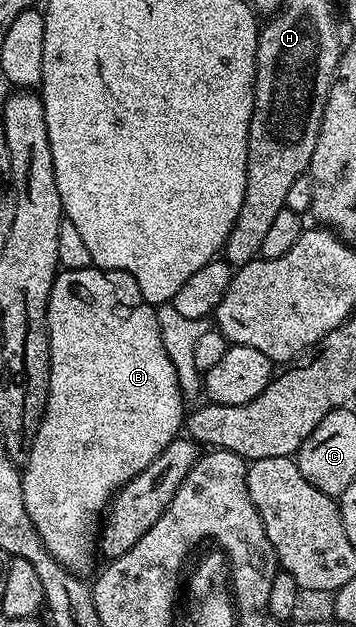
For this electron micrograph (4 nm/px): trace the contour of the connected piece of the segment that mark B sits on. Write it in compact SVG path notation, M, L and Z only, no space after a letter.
M98 267L63 269L55 275L55 282L51 285L47 300L47 345L51 349L47 406L43 412L41 427L33 439L33 451L21 469L25 511L29 511L29 519L37 535L41 535L41 543L45 543L51 554L76 575L86 574L86 569L91 565L91 552L94 554L97 549L97 530L101 525L101 514L111 504L112 497L119 492L122 485L129 483L129 479L141 475L141 471L145 471L145 467L149 467L149 463L153 463L153 459L157 459L157 455L161 455L161 451L165 451L165 447L169 447L169 443L180 436L185 425L185 402L181 387L177 383L177 371L173 371L173 362L165 352L165 343L161 343L161 327L157 327L155 309L146 303L126 305L119 298L114 283L107 277L110 276Z

